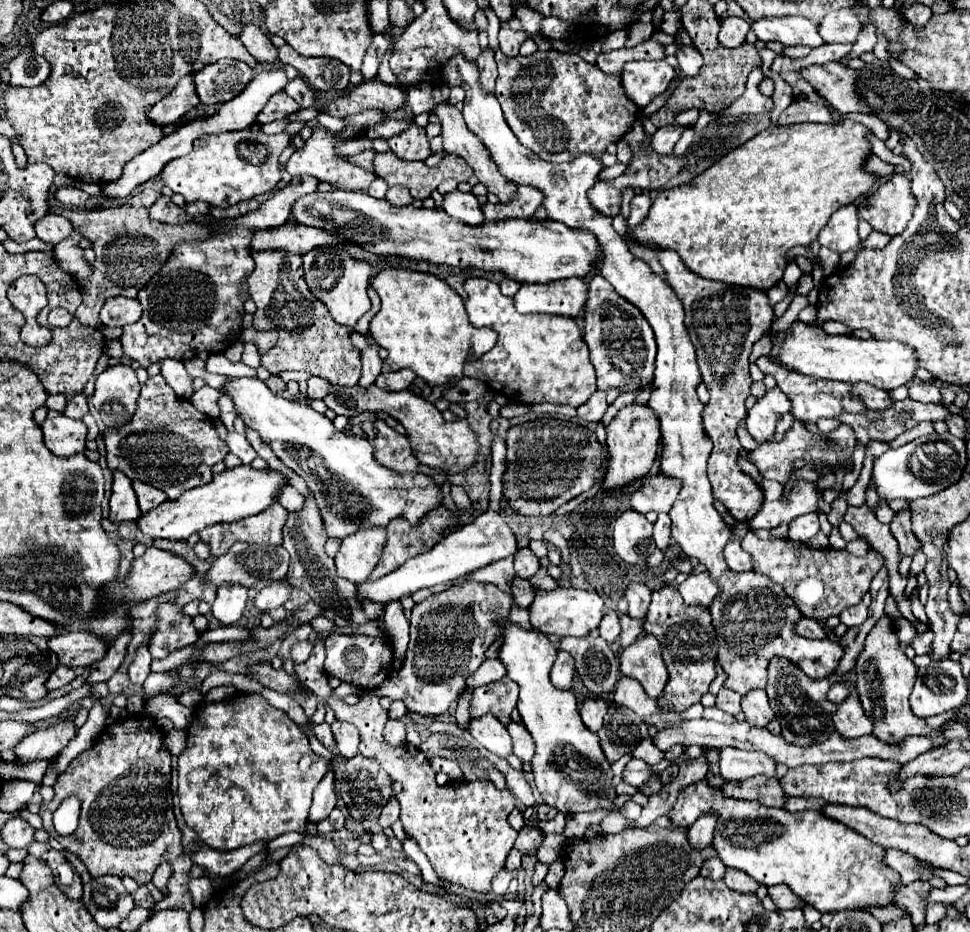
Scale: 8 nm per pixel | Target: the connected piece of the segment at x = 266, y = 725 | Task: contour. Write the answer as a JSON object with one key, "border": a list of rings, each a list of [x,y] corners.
{"border":[[[237,693],[233,697],[229,697],[220,703],[206,703],[193,711],[193,717],[189,721],[187,727],[187,747],[179,757],[179,799],[181,799],[181,813],[187,821],[187,825],[213,849],[219,851],[229,851],[229,849],[237,849],[241,845],[249,845],[253,841],[259,839],[275,839],[281,833],[287,831],[305,831],[305,821],[311,809],[311,793],[317,787],[317,783],[323,779],[323,775],[329,771],[329,763],[313,753],[311,745],[309,745],[309,737],[291,721],[291,717],[281,711],[275,709],[273,705],[269,705],[269,701],[261,695],[261,693]]]}

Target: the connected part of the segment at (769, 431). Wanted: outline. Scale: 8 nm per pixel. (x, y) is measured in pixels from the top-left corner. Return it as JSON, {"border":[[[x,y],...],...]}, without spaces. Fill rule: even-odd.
{"border":[[[775,385],[761,397],[753,409],[749,409],[747,415],[747,431],[757,439],[757,441],[767,441],[775,433],[777,417],[787,413],[791,409],[791,401],[779,391]]]}

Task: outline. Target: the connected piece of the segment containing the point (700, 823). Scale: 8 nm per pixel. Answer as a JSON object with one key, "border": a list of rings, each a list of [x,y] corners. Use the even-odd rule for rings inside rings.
{"border":[[[711,813],[701,815],[701,817],[689,827],[689,833],[687,833],[689,843],[691,843],[693,847],[697,847],[697,849],[707,847],[707,845],[711,843],[711,839],[713,839],[715,825],[717,825],[717,815],[711,815]]]}

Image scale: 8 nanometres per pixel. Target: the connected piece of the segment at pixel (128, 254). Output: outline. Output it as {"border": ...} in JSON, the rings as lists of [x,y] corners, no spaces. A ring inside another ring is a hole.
{"border":[[[147,189],[147,199],[141,195],[141,207],[121,205],[113,209],[99,209],[99,211],[71,211],[59,205],[51,205],[49,211],[59,213],[67,217],[81,233],[83,237],[89,237],[93,241],[93,249],[97,253],[97,259],[93,263],[93,277],[81,285],[83,303],[75,311],[75,317],[79,323],[89,327],[101,327],[99,323],[99,311],[103,303],[111,297],[123,295],[123,297],[137,297],[139,289],[167,263],[171,251],[177,247],[177,243],[191,243],[191,241],[207,241],[213,231],[209,225],[201,225],[195,221],[183,223],[183,225],[165,225],[149,217],[149,207],[157,199],[157,191]]]}

